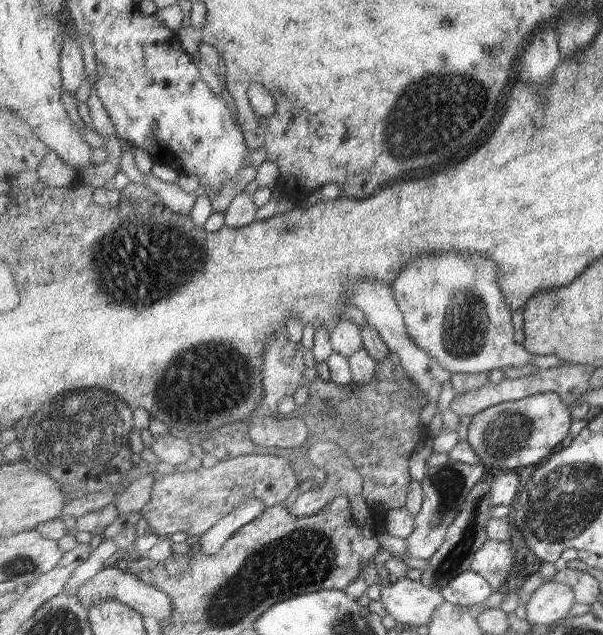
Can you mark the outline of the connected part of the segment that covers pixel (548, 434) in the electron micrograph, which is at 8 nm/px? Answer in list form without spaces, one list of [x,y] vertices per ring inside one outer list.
[[[554,392],[531,395],[519,402],[504,402],[489,407],[471,418],[467,441],[488,467],[512,471],[536,465],[550,457],[556,447],[564,447],[572,427],[571,406]]]

